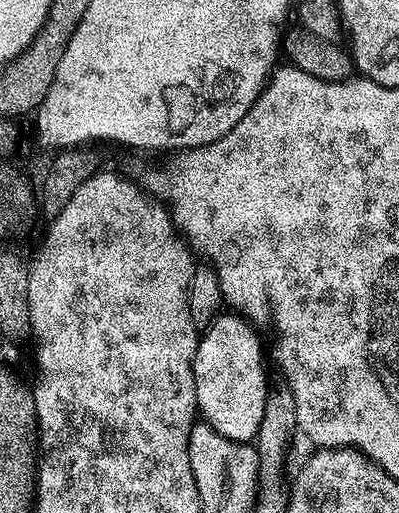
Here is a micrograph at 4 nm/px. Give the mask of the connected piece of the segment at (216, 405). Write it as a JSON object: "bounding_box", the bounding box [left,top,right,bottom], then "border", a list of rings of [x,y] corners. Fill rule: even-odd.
{"bounding_box":[194,312,268,443],"border":[[[226,312],[205,326],[194,356],[198,413],[220,435],[250,443],[257,438],[260,419],[264,419],[268,369],[262,366],[262,341],[254,330],[257,328],[245,316]]]}

